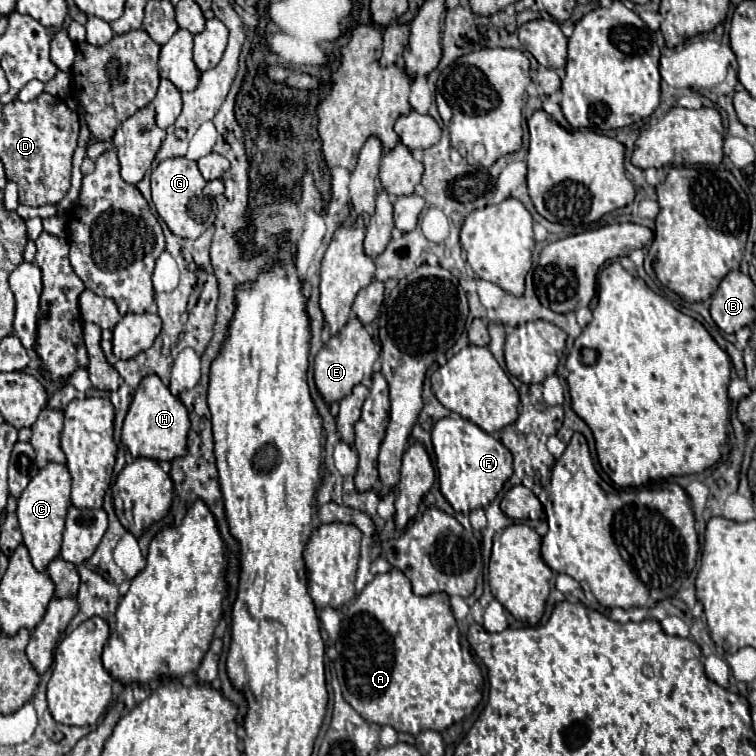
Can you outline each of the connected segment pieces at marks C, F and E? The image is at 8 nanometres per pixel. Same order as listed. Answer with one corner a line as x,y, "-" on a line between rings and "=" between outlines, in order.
50,462
44,468
40,468
40,472
30,480
22,496
18,498
16,514
24,536
24,544
30,552
36,570
46,570
46,566
60,554
68,506
70,506
70,472
66,464
58,462
=
446,416
432,430
432,444
438,466
438,480
444,498
456,512
468,516
474,508
486,508
502,490
504,480
512,476
510,450
474,422
458,416
=
352,316
346,326
336,334
330,336
330,340
322,346
322,350
316,354
314,360
314,382
318,392
328,404
340,402
344,396
352,392
352,388
360,382
364,382
368,376
372,376
372,366
378,358
378,352
374,348
372,336
366,332
362,322

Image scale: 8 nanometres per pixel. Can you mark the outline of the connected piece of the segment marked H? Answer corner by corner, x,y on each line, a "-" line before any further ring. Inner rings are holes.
150,374
144,376
134,392
132,404
128,408
124,428
122,428
122,442
128,446
134,458
154,458
158,462
174,460
186,454
186,436
190,430
190,420
184,404
178,396
174,396
168,386
158,380
158,376

